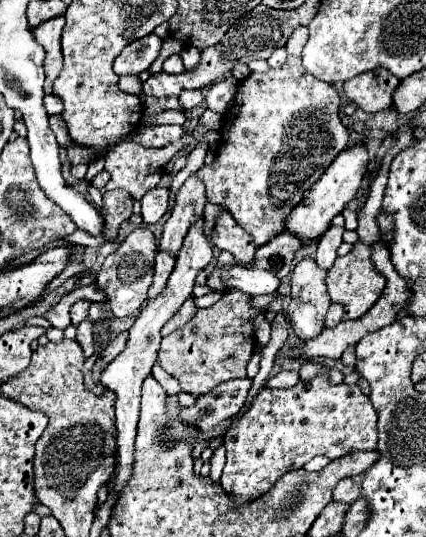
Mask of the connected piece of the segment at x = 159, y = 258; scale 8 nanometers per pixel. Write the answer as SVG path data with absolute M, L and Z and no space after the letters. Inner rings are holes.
M197 220L197 224L185 236L183 248L177 254L177 264L175 264L175 256L173 254L161 252L161 250L157 252L155 262L153 262L153 284L149 288L149 302L145 304L145 308L141 310L141 314L135 318L135 324L129 330L129 342L125 346L125 350L101 374L101 384L105 388L111 388L117 394L117 404L115 404L115 414L117 414L117 470L113 474L113 482L109 484L109 490L115 496L115 502L113 502L111 510L115 508L115 504L119 500L119 494L123 492L123 488L125 488L129 476L131 476L131 470L133 470L133 444L135 444L135 432L137 432L137 420L139 420L141 384L143 384L145 376L151 372L153 362L157 360L159 342L161 342L159 330L177 312L177 308L181 308L181 304L191 296L193 286L195 286L197 272L201 268L205 268L211 262L211 258L213 258L211 242L201 232L201 224L203 222Z

